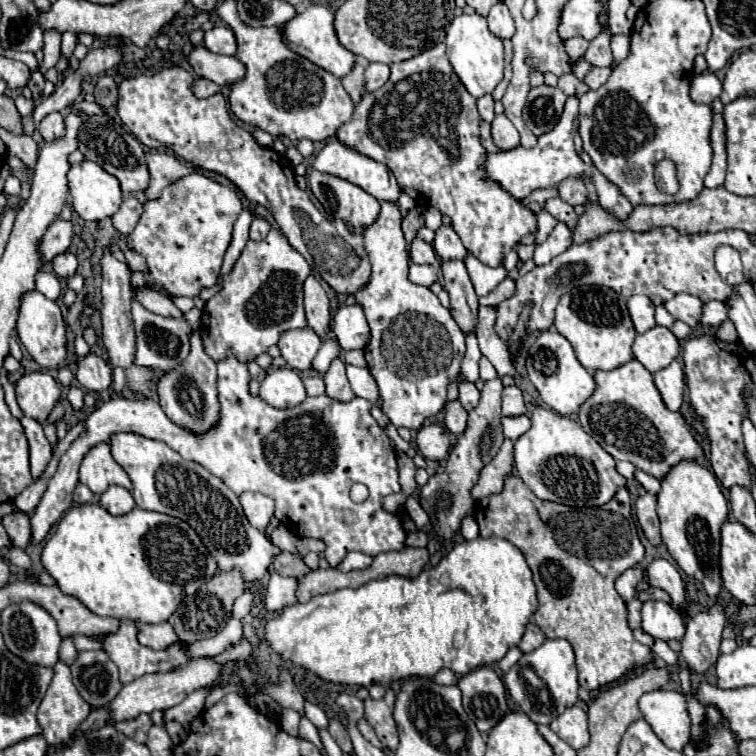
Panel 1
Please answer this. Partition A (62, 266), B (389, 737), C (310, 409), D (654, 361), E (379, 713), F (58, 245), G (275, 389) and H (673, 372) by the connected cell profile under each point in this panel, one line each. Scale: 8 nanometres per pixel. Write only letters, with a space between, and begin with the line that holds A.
A
B E
C
D
F
G
H

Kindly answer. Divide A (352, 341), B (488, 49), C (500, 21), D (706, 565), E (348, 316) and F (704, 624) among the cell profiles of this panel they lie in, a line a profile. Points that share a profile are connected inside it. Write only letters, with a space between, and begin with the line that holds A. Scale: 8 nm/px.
A E
B
C
D
F

